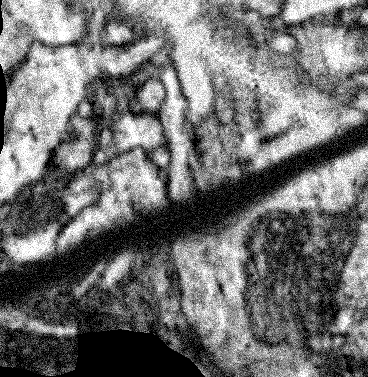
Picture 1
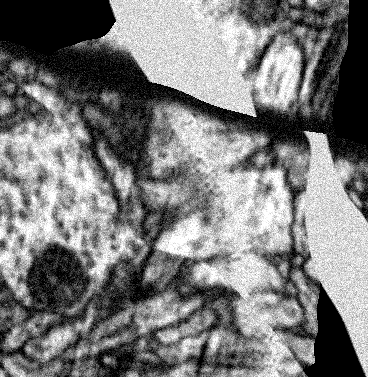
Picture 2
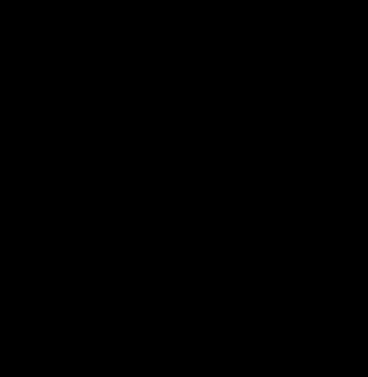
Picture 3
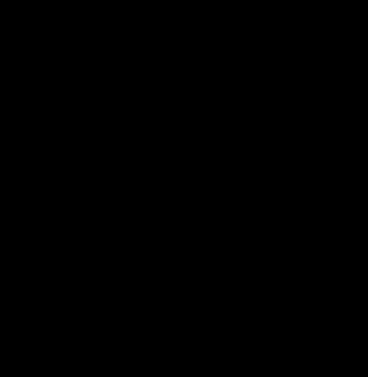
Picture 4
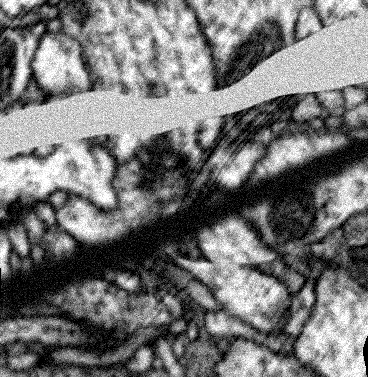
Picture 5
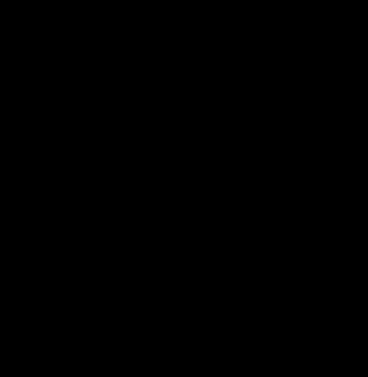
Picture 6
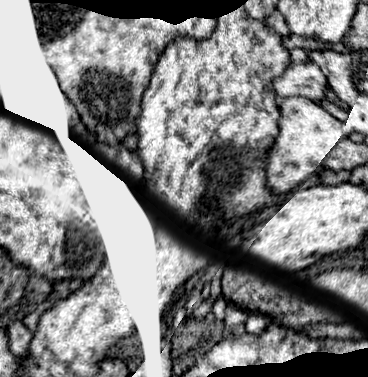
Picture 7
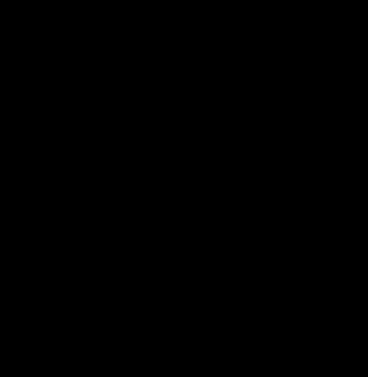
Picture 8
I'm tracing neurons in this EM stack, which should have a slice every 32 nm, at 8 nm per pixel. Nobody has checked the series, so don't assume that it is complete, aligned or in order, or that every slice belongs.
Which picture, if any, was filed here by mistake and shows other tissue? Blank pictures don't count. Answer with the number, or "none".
1

